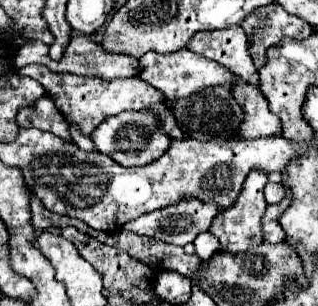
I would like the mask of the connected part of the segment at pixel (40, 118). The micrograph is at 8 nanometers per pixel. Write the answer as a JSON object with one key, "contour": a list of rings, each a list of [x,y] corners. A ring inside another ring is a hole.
{"contour":[[[41,97],[31,107],[21,109],[17,113],[17,123],[19,123],[19,127],[49,127],[51,133],[55,133],[63,139],[71,139],[65,117],[59,113],[53,99],[49,99],[49,97]]]}

